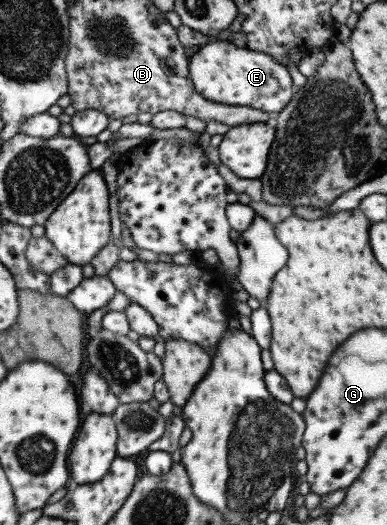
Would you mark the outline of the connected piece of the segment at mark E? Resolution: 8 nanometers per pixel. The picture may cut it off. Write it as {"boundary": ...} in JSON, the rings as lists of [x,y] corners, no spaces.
{"boundary":[[[214,40],[200,46],[188,60],[188,73],[193,88],[204,99],[258,109],[266,113],[279,112],[293,96],[294,87],[286,66],[270,55],[235,46],[230,40]]]}

